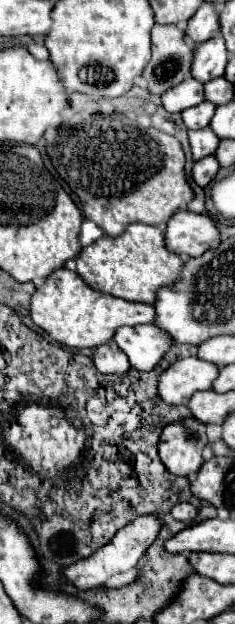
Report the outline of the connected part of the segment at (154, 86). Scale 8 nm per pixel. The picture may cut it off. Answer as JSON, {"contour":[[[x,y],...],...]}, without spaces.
{"contour":[[[155,26],[151,30],[151,60],[143,70],[143,78],[147,80],[147,90],[151,94],[163,94],[169,88],[177,86],[189,76],[189,64],[193,56],[193,48],[185,42],[185,34],[177,26]]]}

